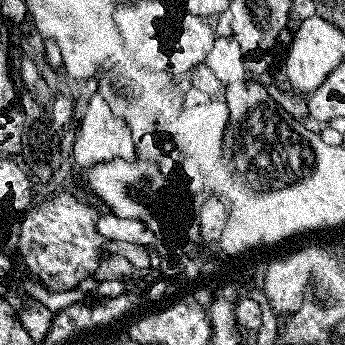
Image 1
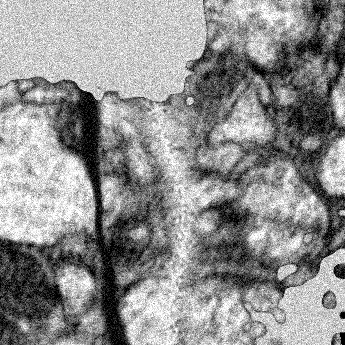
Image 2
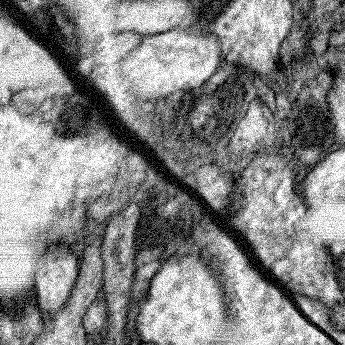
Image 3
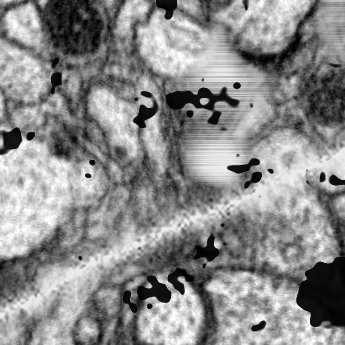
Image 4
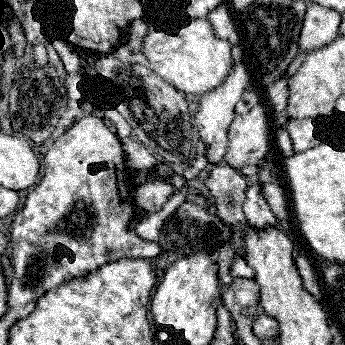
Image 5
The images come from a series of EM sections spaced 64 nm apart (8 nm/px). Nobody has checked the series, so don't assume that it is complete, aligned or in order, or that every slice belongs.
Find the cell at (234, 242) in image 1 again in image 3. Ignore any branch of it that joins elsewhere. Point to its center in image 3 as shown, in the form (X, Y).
(132, 167)

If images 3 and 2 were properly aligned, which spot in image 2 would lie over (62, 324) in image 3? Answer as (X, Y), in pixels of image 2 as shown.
(87, 322)

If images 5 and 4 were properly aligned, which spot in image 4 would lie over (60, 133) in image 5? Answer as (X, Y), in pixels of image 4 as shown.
(305, 129)

